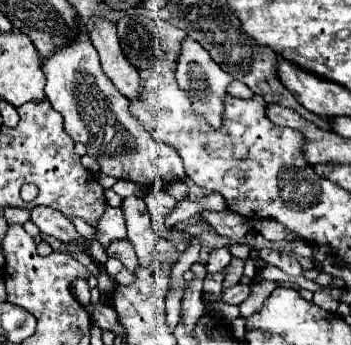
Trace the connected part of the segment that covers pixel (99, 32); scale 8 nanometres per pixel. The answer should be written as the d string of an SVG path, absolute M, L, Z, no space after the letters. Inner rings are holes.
M90 18L92 28L90 28L90 40L96 46L100 54L100 64L106 76L112 80L112 84L126 96L126 98L136 98L138 96L138 72L134 66L126 60L120 48L120 40L116 34L116 24L106 20L106 18Z

